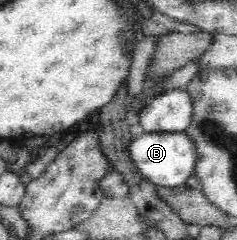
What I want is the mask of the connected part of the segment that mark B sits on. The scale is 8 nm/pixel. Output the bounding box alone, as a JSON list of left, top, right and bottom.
[126,132,196,188]

